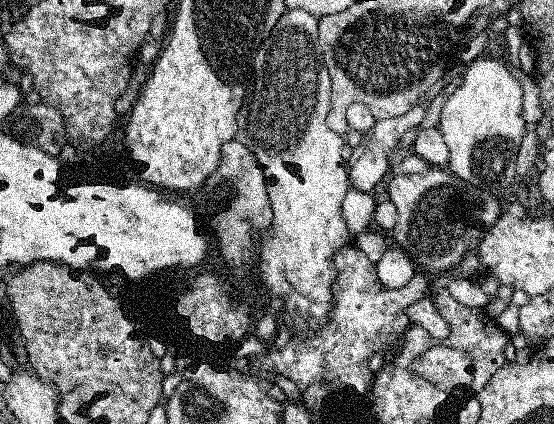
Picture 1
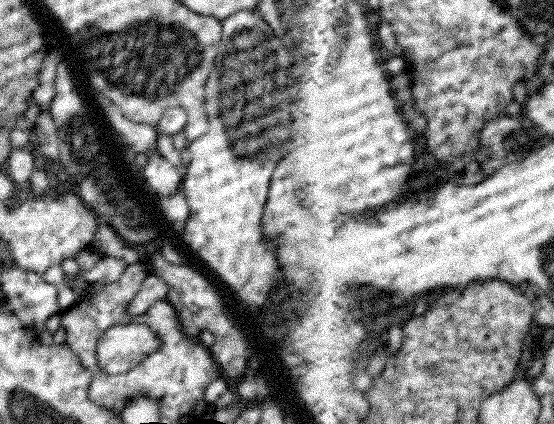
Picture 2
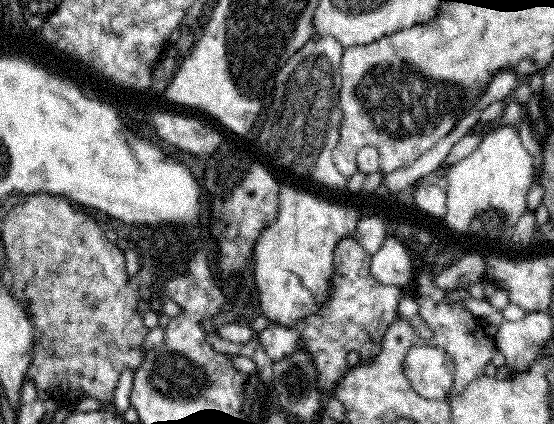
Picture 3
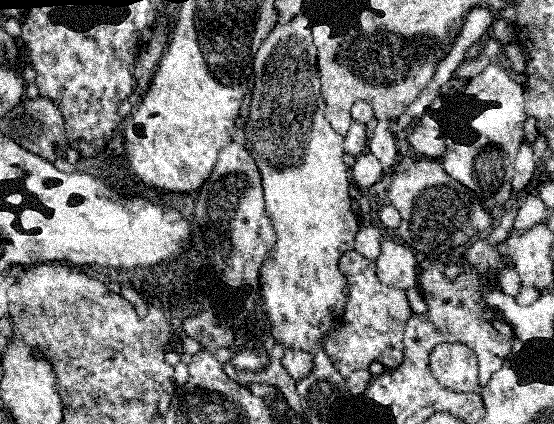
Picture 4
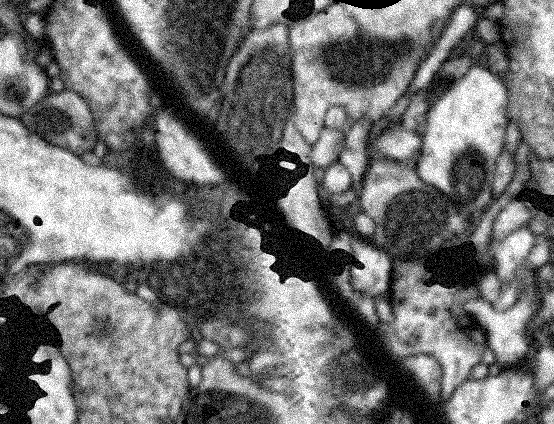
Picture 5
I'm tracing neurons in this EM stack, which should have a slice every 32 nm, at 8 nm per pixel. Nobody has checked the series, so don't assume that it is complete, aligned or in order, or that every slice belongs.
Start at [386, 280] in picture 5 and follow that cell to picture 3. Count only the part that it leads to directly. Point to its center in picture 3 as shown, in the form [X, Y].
[392, 266]

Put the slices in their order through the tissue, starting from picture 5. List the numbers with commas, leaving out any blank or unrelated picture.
5, 4, 3, 2, 1

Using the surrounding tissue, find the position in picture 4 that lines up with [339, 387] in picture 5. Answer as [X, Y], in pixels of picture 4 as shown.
[313, 415]

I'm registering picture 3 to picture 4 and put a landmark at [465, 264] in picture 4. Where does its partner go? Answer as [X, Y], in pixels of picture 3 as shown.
[461, 271]

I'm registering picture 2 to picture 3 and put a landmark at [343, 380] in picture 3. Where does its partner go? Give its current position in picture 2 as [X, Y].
[214, 361]

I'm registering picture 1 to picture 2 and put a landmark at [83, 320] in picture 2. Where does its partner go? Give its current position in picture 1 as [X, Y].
[490, 341]

